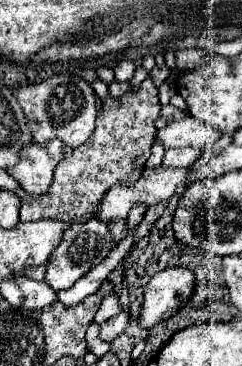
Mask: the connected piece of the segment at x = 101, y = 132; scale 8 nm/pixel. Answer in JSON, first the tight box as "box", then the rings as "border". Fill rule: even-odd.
{"box":[16,78,162,222],"border":[[[146,78],[136,92],[126,92],[122,100],[106,98],[106,106],[98,102],[98,118],[94,134],[78,148],[64,148],[64,158],[54,170],[54,182],[42,196],[16,190],[22,200],[20,220],[58,218],[66,222],[88,222],[96,210],[98,200],[114,182],[136,182],[150,156],[152,140],[156,134],[156,118],[162,104],[158,100],[158,88]]]}

